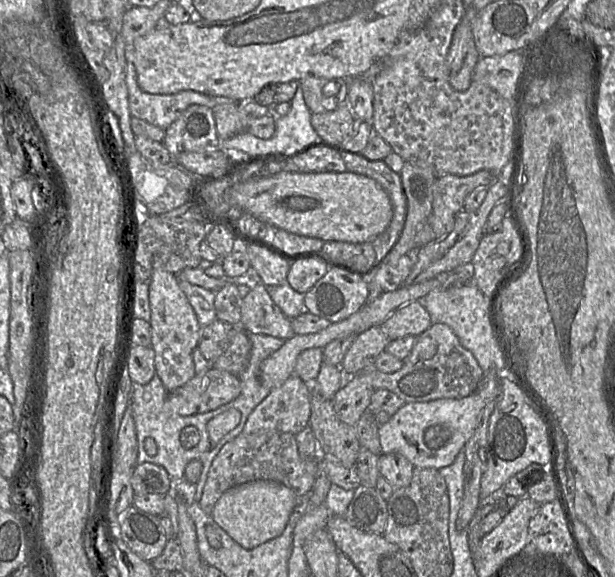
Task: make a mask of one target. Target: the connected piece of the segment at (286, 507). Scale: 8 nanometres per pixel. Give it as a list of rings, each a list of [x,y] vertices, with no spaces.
[[[255,480],[225,491],[210,515],[243,548],[253,549],[283,533],[298,498],[291,488],[280,482]]]

